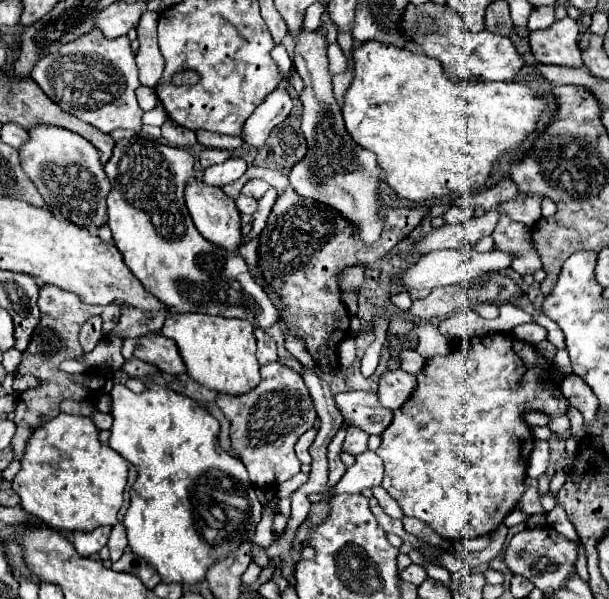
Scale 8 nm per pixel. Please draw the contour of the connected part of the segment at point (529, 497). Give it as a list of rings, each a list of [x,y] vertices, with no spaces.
[[[526,479],[526,493],[518,503],[518,509],[522,509],[528,515],[542,515],[544,509],[540,505],[540,493],[538,485],[530,485],[530,479]]]

